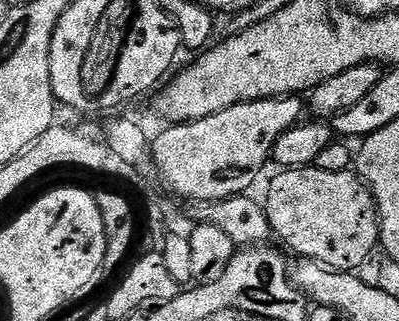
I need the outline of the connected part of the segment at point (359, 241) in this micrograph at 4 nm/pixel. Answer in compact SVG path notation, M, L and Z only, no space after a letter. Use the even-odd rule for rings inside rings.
M286 169L269 185L269 194L263 197L263 208L274 238L278 237L297 257L317 261L338 271L357 271L379 245L381 222L377 220L377 205L369 186L356 172L319 171L307 169Z

